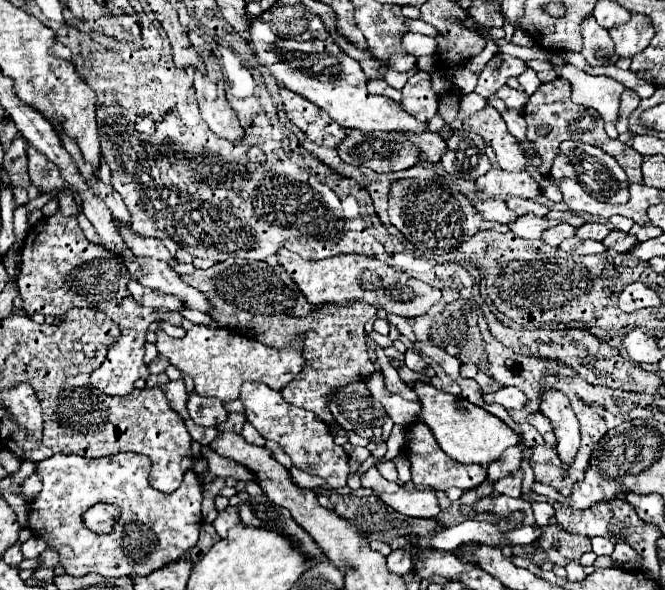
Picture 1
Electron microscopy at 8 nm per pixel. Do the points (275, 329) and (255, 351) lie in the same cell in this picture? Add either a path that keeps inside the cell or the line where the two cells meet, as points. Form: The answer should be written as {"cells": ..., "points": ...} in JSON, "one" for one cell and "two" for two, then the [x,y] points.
{"cells":"two","points":[[236,332],[249,338],[256,338],[259,342],[267,346],[274,346],[275,348],[290,346],[294,343],[296,337],[302,335]]}

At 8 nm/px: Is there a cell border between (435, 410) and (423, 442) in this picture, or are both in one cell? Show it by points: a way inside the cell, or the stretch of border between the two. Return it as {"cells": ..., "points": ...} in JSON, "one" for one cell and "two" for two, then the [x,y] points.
{"cells":"two","points":[[418,421],[423,421],[431,429],[441,450],[447,456],[453,458],[454,461],[461,462],[461,464],[482,465]]}

